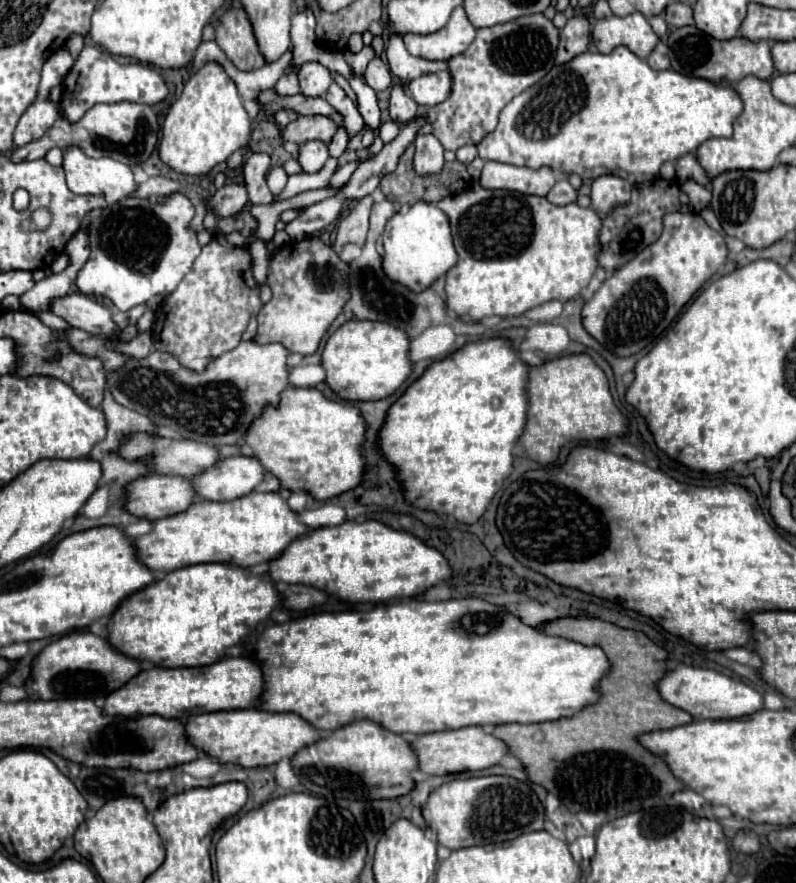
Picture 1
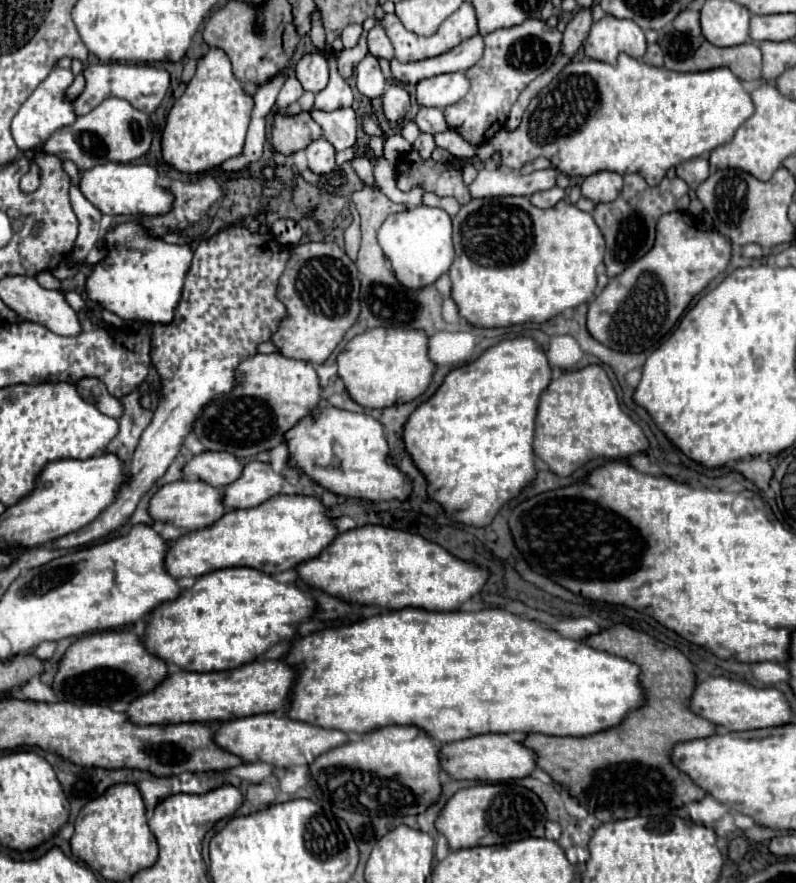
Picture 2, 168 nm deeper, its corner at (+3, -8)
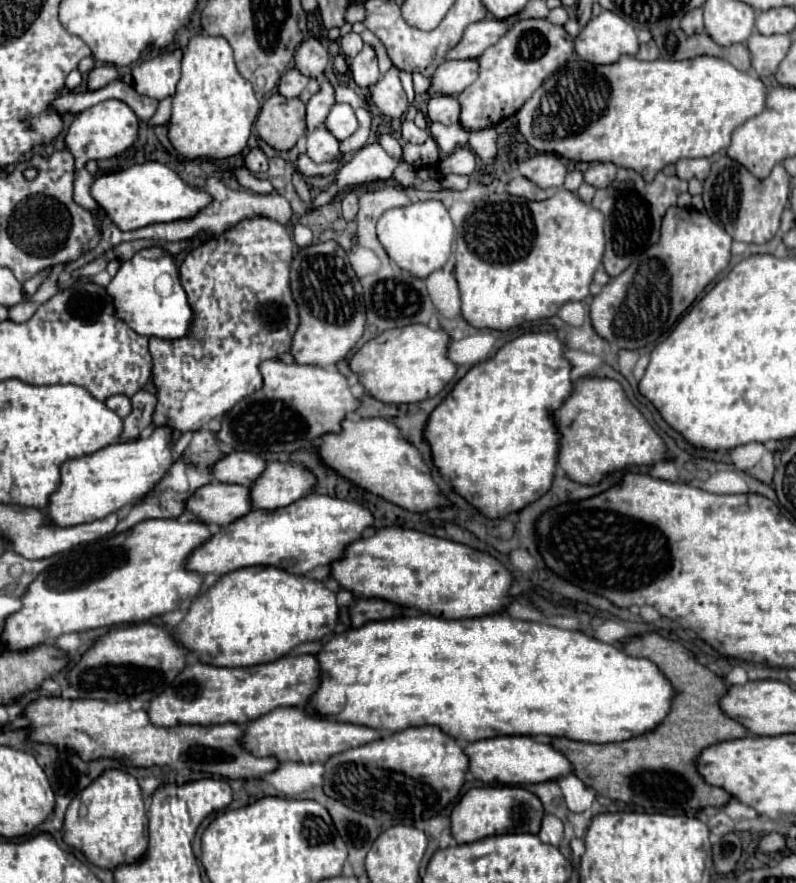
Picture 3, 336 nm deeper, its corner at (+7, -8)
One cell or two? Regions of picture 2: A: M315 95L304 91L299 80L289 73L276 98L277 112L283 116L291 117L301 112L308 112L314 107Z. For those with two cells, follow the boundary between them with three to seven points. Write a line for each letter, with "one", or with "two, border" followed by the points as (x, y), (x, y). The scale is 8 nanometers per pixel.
A: two, border (304, 91), (296, 101), (279, 112)

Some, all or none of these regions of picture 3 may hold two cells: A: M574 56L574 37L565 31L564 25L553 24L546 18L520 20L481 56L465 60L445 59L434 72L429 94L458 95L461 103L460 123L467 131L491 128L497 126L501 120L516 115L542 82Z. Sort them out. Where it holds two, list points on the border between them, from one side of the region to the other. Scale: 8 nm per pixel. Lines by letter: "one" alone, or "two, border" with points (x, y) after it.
A: two, border (478, 56), (478, 74), (457, 94)

